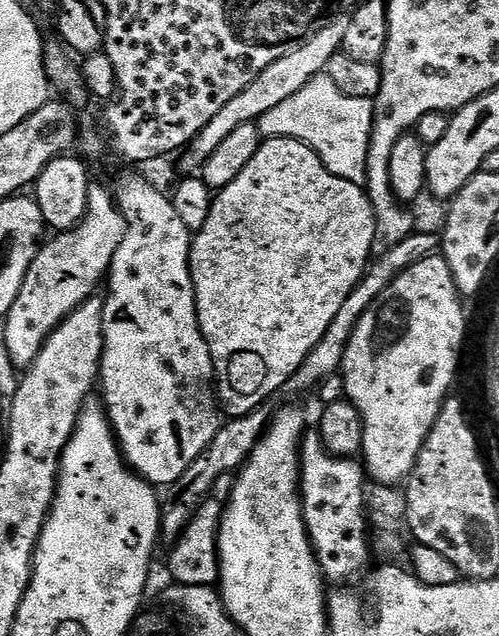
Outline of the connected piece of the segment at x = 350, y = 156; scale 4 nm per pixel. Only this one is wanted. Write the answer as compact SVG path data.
M320 76L309 80L301 92L277 104L258 120L259 133L264 139L292 138L303 142L325 164L333 176L363 186L367 181L367 152L375 119L375 104L370 98L345 96L333 80Z

